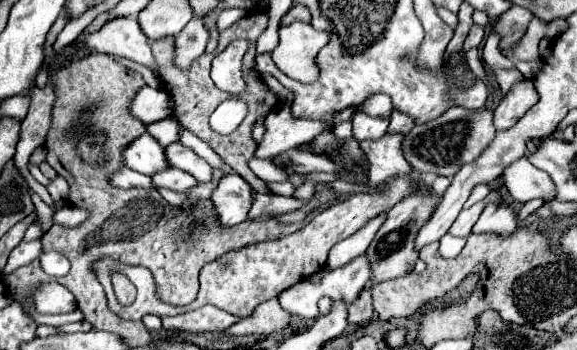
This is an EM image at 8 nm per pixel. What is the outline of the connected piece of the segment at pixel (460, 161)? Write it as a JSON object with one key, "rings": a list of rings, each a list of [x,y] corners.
{"rings":[[[451,107],[435,121],[415,125],[403,137],[401,149],[405,159],[411,163],[411,167],[417,173],[435,173],[451,179],[465,163],[475,161],[489,147],[493,137],[495,137],[495,127],[491,121],[491,111],[485,109],[469,111],[463,107]]]}

